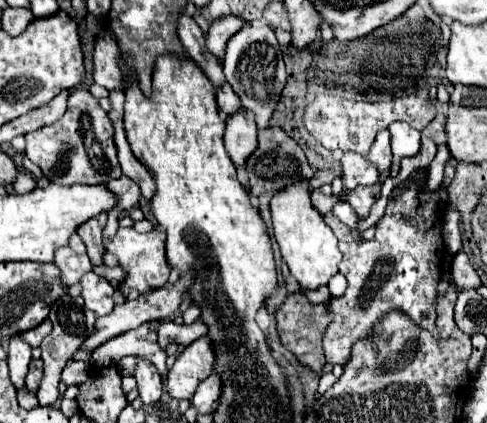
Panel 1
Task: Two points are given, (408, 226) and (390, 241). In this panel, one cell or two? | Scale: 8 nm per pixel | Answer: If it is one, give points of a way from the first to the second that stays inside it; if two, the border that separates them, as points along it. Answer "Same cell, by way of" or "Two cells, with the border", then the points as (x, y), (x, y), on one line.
Same cell, by way of (402, 238)

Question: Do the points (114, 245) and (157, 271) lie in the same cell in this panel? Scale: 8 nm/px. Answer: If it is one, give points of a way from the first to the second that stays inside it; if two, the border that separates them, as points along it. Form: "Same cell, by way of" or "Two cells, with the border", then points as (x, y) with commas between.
Same cell, by way of (148, 250)

